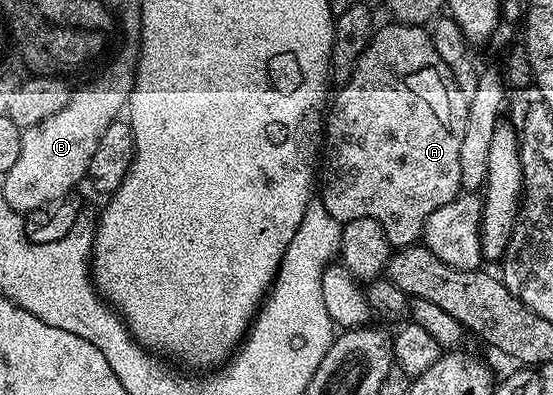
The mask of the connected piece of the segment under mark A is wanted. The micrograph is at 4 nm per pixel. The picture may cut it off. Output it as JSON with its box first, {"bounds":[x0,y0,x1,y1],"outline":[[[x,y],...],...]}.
{"bounds":[317,23,468,250],"outline":[[[390,23],[384,28],[382,25],[372,35],[369,46],[365,46],[365,50],[357,58],[347,80],[338,89],[339,93],[336,96],[334,93],[333,103],[325,116],[325,131],[321,145],[321,171],[317,176],[317,192],[325,210],[329,210],[329,214],[333,214],[333,218],[337,218],[342,225],[357,218],[373,218],[373,222],[381,222],[392,249],[398,250],[418,245],[427,219],[433,214],[433,210],[453,202],[456,196],[460,195],[463,188],[461,182],[461,142],[465,138],[468,97],[463,96],[457,82],[453,82],[453,74],[449,70],[449,66],[445,66],[445,62],[441,62],[441,54],[437,54],[431,41],[431,33],[426,27],[417,24]]]}

